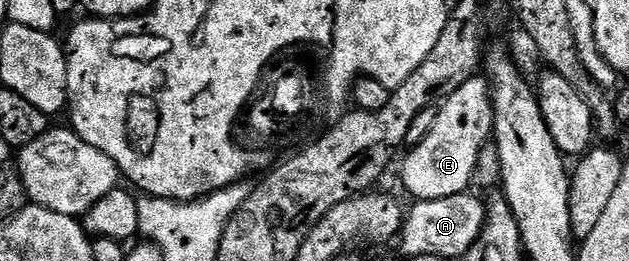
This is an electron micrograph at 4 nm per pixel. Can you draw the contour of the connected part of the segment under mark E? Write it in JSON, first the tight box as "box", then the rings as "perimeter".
{"box":[402,76,494,200],"perimeter":[[[475,76],[468,80],[457,92],[441,103],[438,115],[430,126],[430,131],[422,138],[422,143],[411,152],[402,166],[402,182],[406,190],[418,200],[436,200],[471,189],[474,169],[478,157],[491,141],[494,132],[494,100],[487,79]]]}

